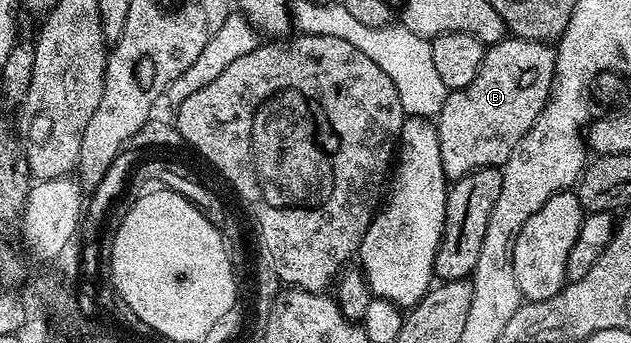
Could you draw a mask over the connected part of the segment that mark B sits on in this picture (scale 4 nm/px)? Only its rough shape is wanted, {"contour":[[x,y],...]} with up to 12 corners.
{"contour":[[502,38],[435,118],[446,181],[505,165],[556,57]]}

